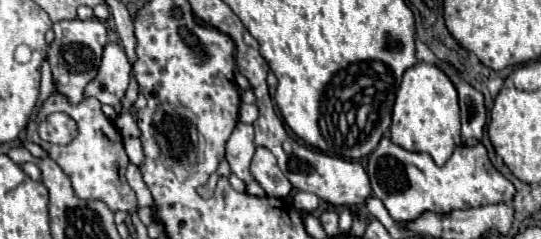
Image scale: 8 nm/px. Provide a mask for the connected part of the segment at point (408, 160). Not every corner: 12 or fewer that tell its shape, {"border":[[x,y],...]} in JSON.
{"border":[[382,137],[372,193],[398,223],[510,203],[482,143],[438,167]]}

